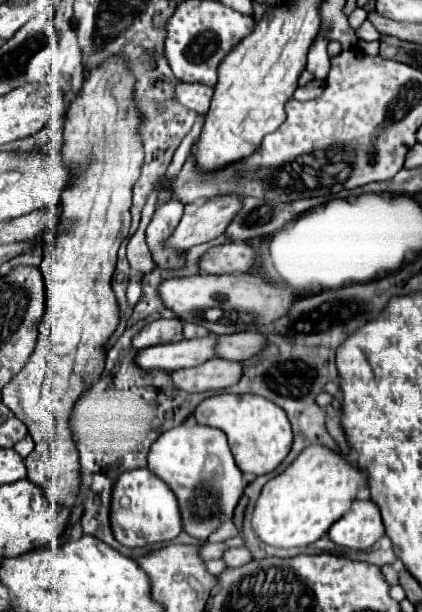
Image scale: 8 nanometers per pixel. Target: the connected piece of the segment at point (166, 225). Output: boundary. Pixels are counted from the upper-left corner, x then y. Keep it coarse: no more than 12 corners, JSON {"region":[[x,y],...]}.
{"region":[[159,203],[147,227],[147,245],[159,247],[175,231],[183,203]]}

